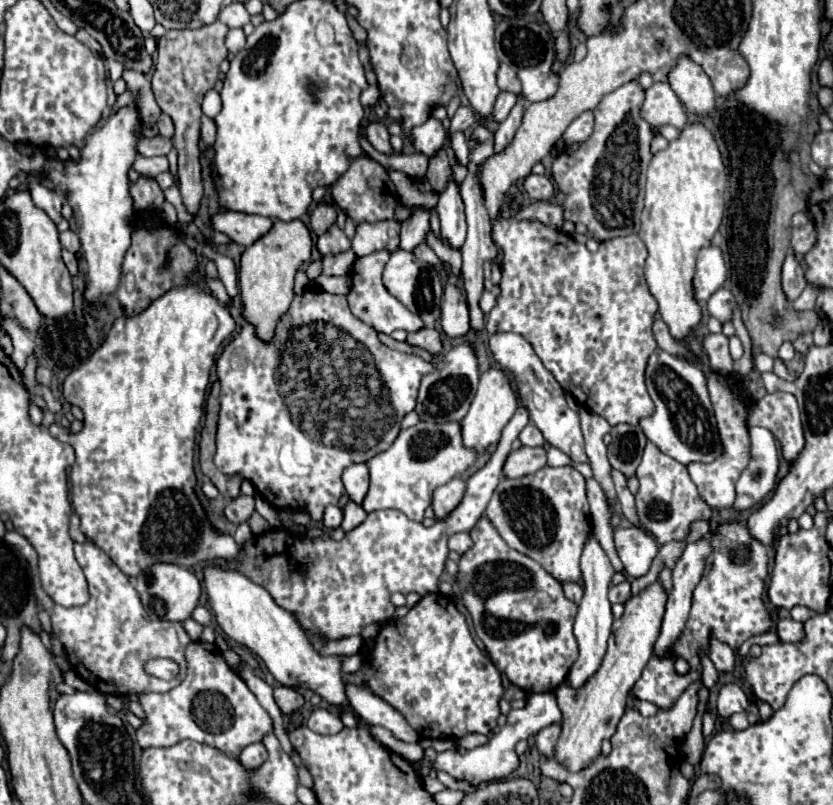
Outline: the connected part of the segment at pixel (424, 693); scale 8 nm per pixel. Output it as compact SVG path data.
M440 594L424 596L404 618L390 620L380 628L376 636L372 654L364 660L362 670L358 674L344 674L344 682L366 682L380 698L392 704L398 712L404 714L408 724L418 732L420 738L460 738L470 732L492 734L496 728L496 720L500 716L498 702L504 694L502 676L490 658L482 654L476 646L464 614L454 606L454 602Z

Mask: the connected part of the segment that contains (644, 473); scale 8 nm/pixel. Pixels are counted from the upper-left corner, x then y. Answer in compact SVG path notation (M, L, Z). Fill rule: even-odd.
M648 442L642 454L642 464L636 470L636 476L640 480L640 490L636 494L636 514L640 526L646 528L658 540L658 544L684 540L694 520L710 518L710 506L698 496L698 490L688 476L688 468L660 452L652 442Z

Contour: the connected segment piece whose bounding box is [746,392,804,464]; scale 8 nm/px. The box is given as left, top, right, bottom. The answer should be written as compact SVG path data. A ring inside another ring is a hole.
M788 392L766 394L748 408L748 426L768 428L780 442L782 456L792 464L804 450L804 428L800 422L798 402Z

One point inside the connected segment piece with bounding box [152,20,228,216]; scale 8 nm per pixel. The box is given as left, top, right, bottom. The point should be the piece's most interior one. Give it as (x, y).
(188, 64)

